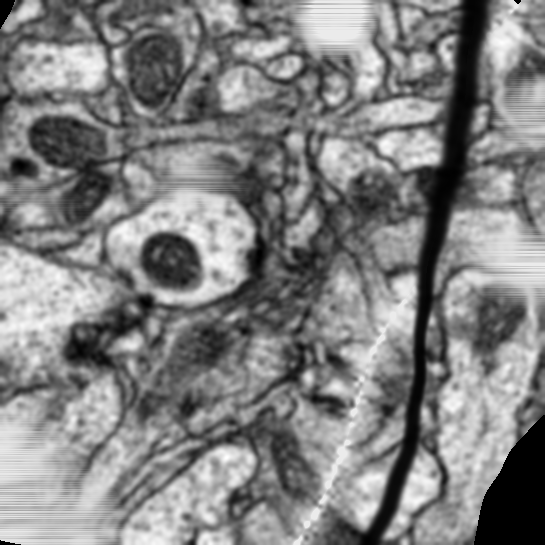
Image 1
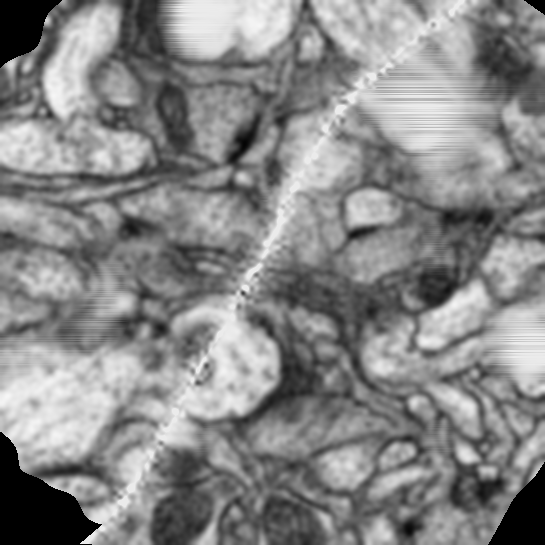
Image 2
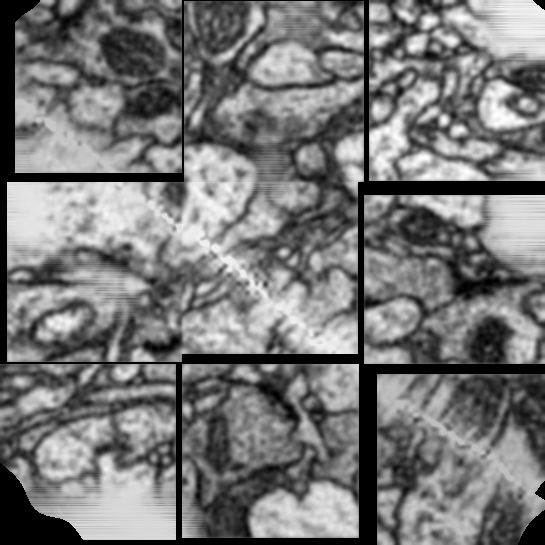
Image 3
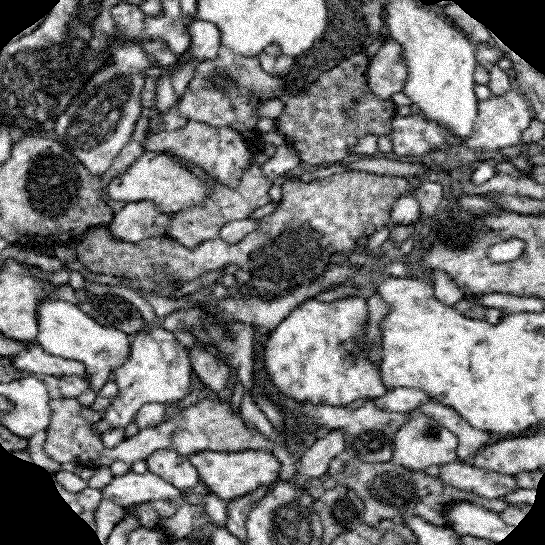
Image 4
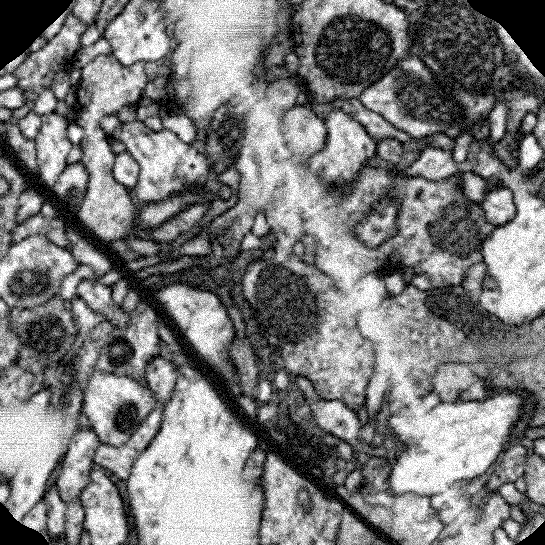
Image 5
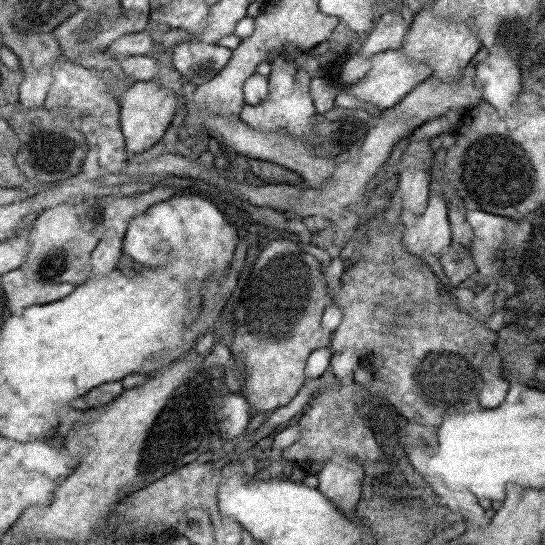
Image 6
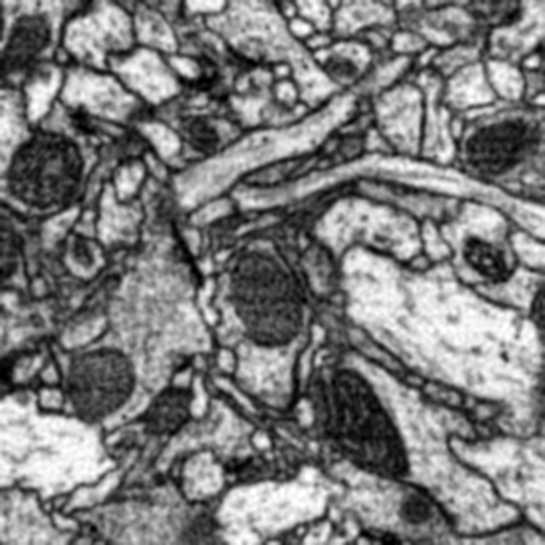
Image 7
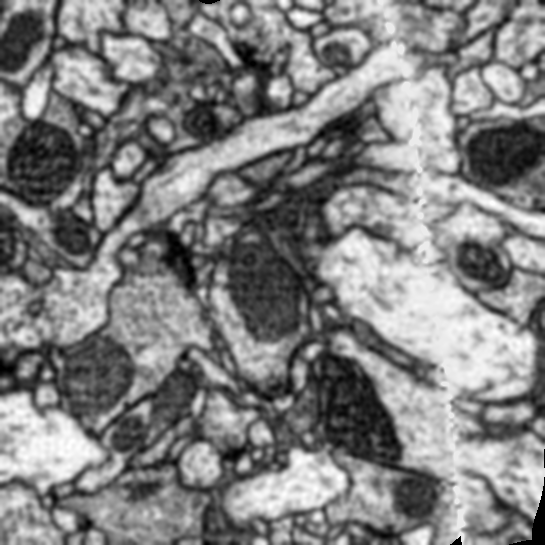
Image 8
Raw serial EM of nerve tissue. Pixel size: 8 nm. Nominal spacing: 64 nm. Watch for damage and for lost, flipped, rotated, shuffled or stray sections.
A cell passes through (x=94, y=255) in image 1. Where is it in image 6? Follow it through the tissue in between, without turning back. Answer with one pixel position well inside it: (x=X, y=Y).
(x=106, y=257)

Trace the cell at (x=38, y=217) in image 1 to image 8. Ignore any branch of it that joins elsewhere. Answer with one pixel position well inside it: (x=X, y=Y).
(x=474, y=239)

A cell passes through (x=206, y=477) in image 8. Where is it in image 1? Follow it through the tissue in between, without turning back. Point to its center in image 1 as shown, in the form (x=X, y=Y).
(x=261, y=535)

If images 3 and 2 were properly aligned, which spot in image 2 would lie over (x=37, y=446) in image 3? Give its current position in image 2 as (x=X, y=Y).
(x=1, y=162)

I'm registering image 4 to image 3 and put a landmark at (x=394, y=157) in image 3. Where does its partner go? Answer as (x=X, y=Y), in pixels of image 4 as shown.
(x=136, y=367)

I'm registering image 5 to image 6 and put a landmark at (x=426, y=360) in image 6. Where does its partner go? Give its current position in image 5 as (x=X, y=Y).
(x=431, y=232)

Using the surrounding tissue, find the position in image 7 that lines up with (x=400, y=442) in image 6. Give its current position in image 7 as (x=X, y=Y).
(x=144, y=442)

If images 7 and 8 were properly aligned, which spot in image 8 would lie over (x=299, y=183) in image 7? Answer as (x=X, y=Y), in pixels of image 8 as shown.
(x=297, y=174)

